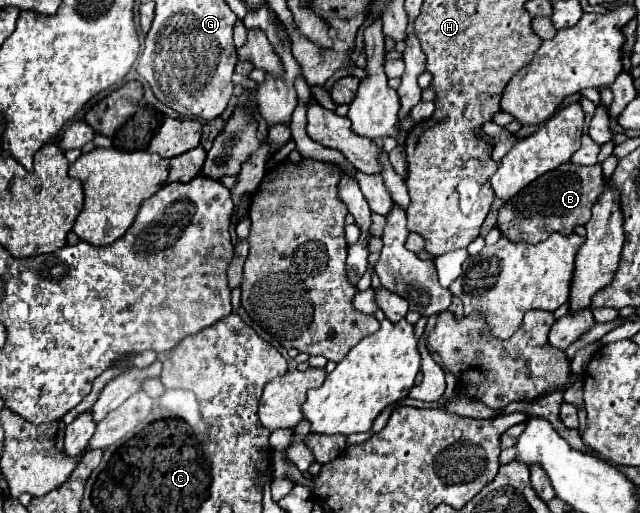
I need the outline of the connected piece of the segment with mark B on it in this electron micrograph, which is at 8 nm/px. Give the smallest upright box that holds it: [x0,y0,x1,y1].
[499,162,603,242]

